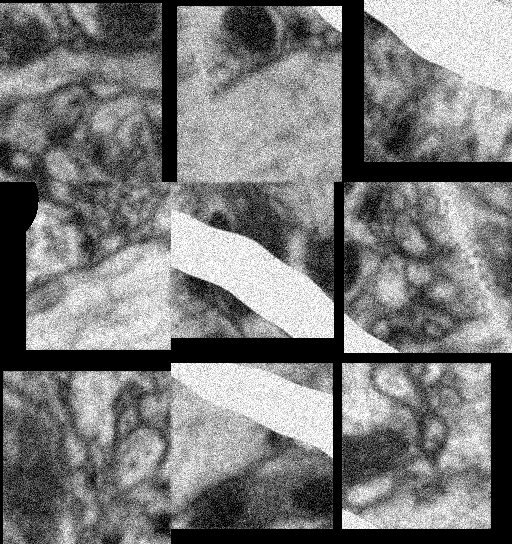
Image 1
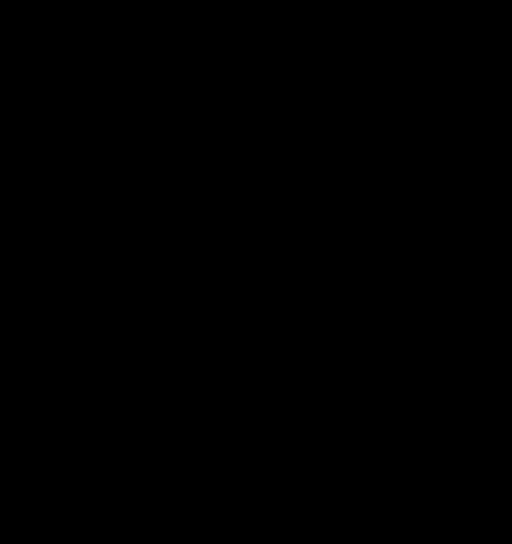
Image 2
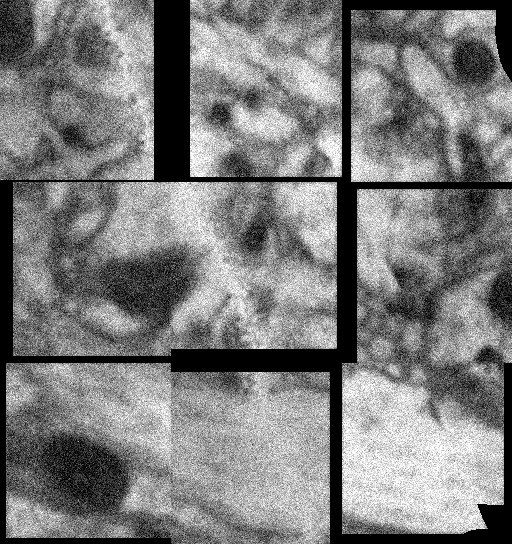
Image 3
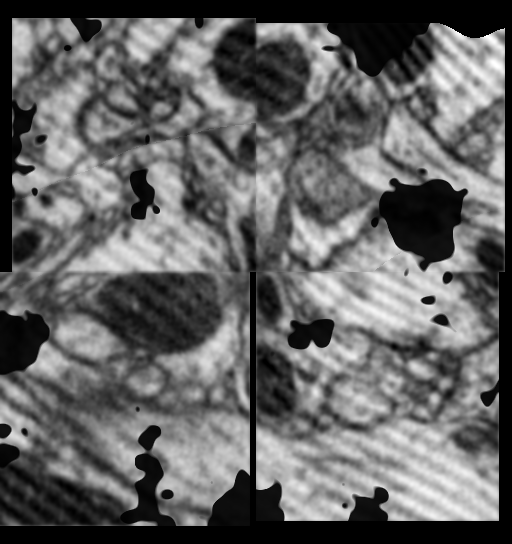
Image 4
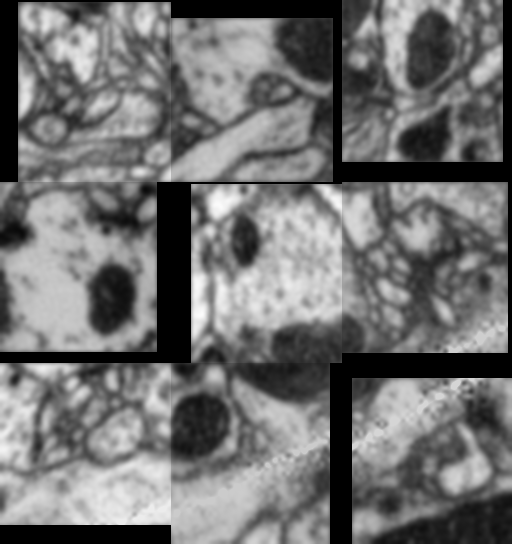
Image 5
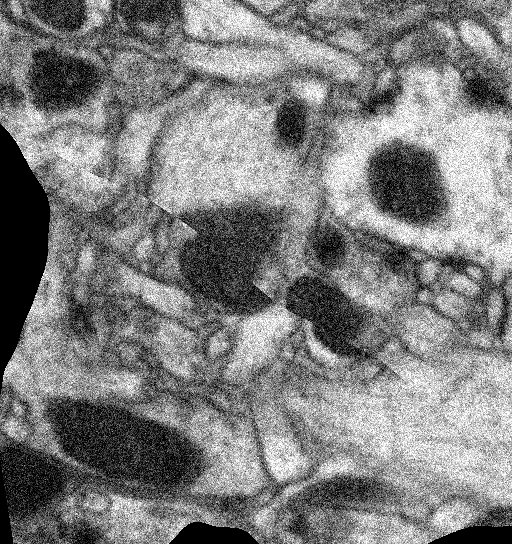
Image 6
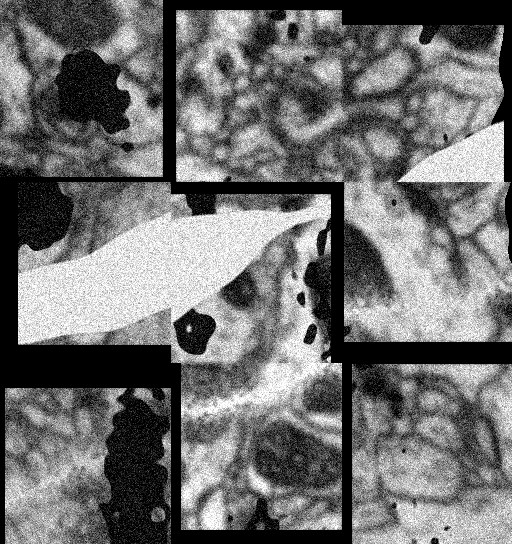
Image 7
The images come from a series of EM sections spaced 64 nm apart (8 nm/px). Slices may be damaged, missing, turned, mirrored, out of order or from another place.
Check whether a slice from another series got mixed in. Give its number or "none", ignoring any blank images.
none

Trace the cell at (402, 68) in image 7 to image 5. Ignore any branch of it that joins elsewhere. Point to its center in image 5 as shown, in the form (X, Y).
(48, 127)

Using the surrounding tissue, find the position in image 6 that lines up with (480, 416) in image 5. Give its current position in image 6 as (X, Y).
(77, 331)

